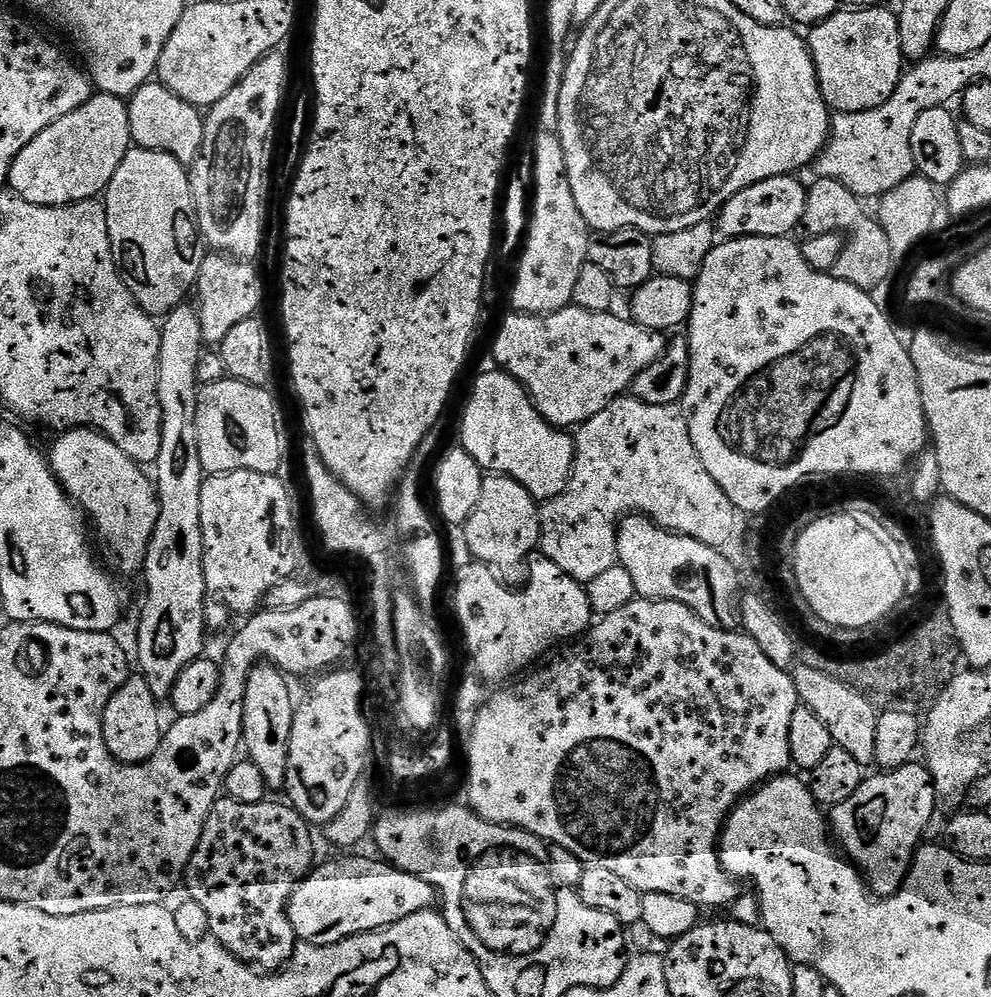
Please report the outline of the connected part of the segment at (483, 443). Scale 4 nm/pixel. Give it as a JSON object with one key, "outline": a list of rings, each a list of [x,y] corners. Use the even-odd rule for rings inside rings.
{"outline":[[[491,371],[482,373],[472,384],[472,393],[469,394],[468,405],[464,408],[464,421],[460,424],[459,443],[485,473],[514,478],[514,482],[526,486],[526,490],[530,490],[530,494],[538,502],[552,500],[562,494],[572,476],[572,466],[576,463],[573,437],[541,418],[528,397],[528,391],[515,378],[506,372]]]}

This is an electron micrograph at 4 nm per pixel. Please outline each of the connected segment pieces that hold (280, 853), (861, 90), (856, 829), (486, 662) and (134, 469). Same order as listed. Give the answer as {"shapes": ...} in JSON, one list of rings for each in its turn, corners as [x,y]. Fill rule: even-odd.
{"shapes":[[[[227,798],[217,799],[216,805],[210,810],[210,814],[204,823],[202,836],[198,838],[198,846],[194,850],[194,854],[190,858],[190,862],[184,871],[182,881],[183,887],[188,887],[187,895],[194,902],[198,902],[198,906],[202,906],[202,910],[206,910],[206,918],[210,918],[210,936],[211,939],[219,942],[226,950],[230,950],[230,954],[234,954],[245,964],[251,964],[257,969],[263,970],[265,973],[271,974],[279,972],[291,960],[296,953],[296,945],[298,943],[294,934],[294,926],[290,926],[290,918],[288,917],[288,903],[292,897],[292,892],[300,885],[301,880],[312,871],[316,856],[316,848],[312,845],[312,832],[308,821],[303,820],[296,812],[296,809],[287,802],[275,804],[272,798],[266,798],[257,804],[247,804],[246,802],[238,802]]],[[[852,8],[841,10],[827,16],[807,33],[808,49],[812,52],[812,60],[816,63],[818,82],[822,90],[822,98],[833,113],[861,112],[874,110],[894,94],[901,76],[906,71],[906,61],[902,54],[902,42],[898,42],[898,15],[888,8]]],[[[923,763],[903,764],[901,768],[880,770],[875,774],[877,776],[869,775],[865,778],[862,786],[858,786],[854,798],[846,798],[846,802],[831,809],[830,832],[838,841],[843,855],[860,869],[873,893],[881,898],[887,898],[903,888],[904,879],[912,868],[916,850],[921,847],[926,824],[930,822],[930,816],[938,810],[938,797],[931,774]]],[[[536,554],[527,561],[528,585],[521,592],[511,592],[495,576],[497,573],[489,565],[479,562],[467,563],[456,572],[456,616],[460,619],[461,630],[464,631],[464,644],[472,655],[471,667],[485,681],[507,681],[508,675],[512,675],[512,678],[519,677],[541,658],[547,657],[561,642],[575,641],[589,631],[594,613],[588,601],[587,587],[581,581],[570,578],[557,564],[550,562],[550,558]]],[[[69,428],[61,431],[60,436],[52,444],[52,449],[47,449],[48,463],[52,472],[58,478],[68,494],[68,499],[81,509],[90,521],[91,527],[100,535],[100,540],[120,559],[120,568],[124,572],[139,573],[144,567],[144,555],[148,552],[148,543],[154,534],[154,526],[158,522],[160,513],[160,499],[156,496],[156,486],[151,475],[148,476],[143,467],[131,460],[108,436],[87,428]]]]}

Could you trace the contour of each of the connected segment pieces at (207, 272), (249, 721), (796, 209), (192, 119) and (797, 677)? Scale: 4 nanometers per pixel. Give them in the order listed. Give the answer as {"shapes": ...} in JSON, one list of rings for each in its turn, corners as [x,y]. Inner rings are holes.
{"shapes":[[[[227,254],[205,255],[198,270],[194,289],[205,345],[220,345],[226,338],[226,334],[230,334],[230,330],[238,326],[238,322],[261,311],[259,308],[264,300],[264,284],[252,264],[255,263],[245,262],[243,259],[233,258]]],[[[260,662],[252,669],[246,682],[242,748],[247,759],[254,766],[258,766],[269,790],[280,790],[284,787],[290,730],[296,713],[288,681],[289,677],[275,665]]],[[[795,175],[766,178],[746,190],[738,190],[734,198],[726,200],[718,213],[718,232],[721,237],[737,240],[743,236],[758,238],[785,238],[793,235],[792,231],[800,228],[800,219],[806,206],[807,187],[796,181]]],[[[159,82],[141,86],[127,101],[127,106],[130,134],[135,147],[165,152],[178,158],[178,162],[185,166],[192,165],[198,158],[204,137],[204,116],[201,109],[178,98],[178,94]]],[[[800,664],[791,673],[791,677],[796,683],[796,692],[800,695],[801,705],[814,710],[814,714],[822,718],[826,730],[830,730],[833,745],[842,750],[850,750],[850,755],[858,758],[862,765],[875,765],[874,730],[878,712],[874,705],[858,690],[838,682],[838,678],[830,678],[830,674],[822,674],[822,670],[817,668]]]]}

